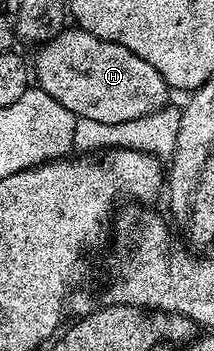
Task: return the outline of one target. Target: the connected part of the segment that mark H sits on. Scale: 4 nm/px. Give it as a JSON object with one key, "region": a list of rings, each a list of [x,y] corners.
{"region":[[[77,25],[67,26],[59,31],[57,36],[41,44],[37,51],[38,56],[35,57],[34,63],[32,59],[33,70],[35,72],[38,70],[37,86],[41,91],[50,95],[59,108],[62,106],[66,110],[63,112],[71,116],[105,123],[119,123],[150,115],[167,106],[168,88],[164,77],[159,71],[152,69],[152,65],[148,65],[144,57],[136,57],[132,49],[124,49],[124,45],[104,41],[92,33],[83,31]]]}

